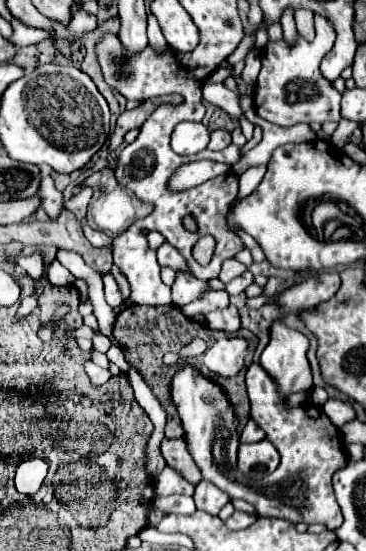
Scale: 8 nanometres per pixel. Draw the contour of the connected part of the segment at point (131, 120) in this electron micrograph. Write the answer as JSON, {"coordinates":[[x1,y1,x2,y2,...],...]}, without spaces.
{"coordinates":[[169,94,169,96,149,98,149,100,145,100,139,108,123,112,123,114,117,118,117,126,115,126,115,132,113,132,113,136,111,136,109,150,115,150,115,148,123,142,125,132,129,132,131,128,139,128,139,126,151,116,151,112,153,112,157,106,165,104,165,102,173,102,173,104,177,104,177,102,179,102,179,96,177,96,177,94]]}

